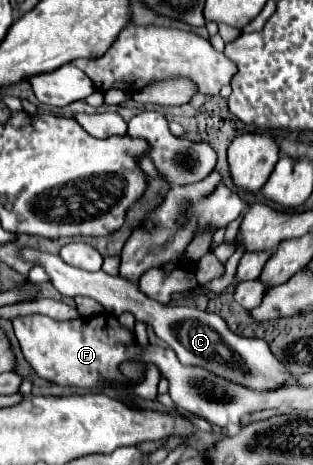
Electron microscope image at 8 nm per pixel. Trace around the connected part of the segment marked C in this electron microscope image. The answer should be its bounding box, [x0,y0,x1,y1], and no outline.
[17,248,289,390]

